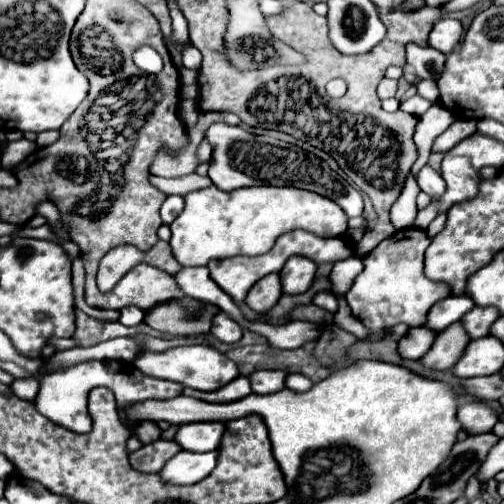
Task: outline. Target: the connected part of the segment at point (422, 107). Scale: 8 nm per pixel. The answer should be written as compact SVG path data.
M414 95L412 99L400 103L400 109L406 111L406 113L410 113L410 115L414 115L414 117L420 117L422 113L426 113L430 109L430 103L424 101L424 99L420 99L418 95Z

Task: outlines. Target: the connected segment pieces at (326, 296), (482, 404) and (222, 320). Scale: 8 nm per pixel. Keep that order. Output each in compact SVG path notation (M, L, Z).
M318 293L318 295L314 297L314 305L322 307L322 309L326 309L326 311L330 311L330 313L336 313L336 309L338 309L338 299L336 299L332 293Z
M474 399L474 401L470 401L470 403L466 403L466 405L460 407L458 419L460 419L462 427L468 433L478 435L478 433L484 433L484 431L492 431L492 427L498 421L498 411L494 411L488 405L488 401Z
M220 311L212 323L212 335L224 343L236 343L242 337L242 327L224 311Z

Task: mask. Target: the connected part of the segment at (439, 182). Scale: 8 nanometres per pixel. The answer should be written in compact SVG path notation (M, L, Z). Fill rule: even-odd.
M422 167L418 173L418 185L424 193L428 193L430 197L440 197L446 189L446 183L442 179L440 173L436 173L432 167Z

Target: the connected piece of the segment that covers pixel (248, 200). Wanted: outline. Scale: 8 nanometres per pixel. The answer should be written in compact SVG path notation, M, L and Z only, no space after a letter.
M210 185L186 195L186 207L170 225L172 251L184 267L206 265L210 259L234 255L264 255L274 241L294 229L312 231L318 237L342 237L346 215L330 199L292 187L242 187L230 193Z

